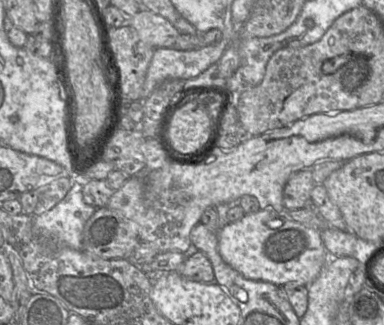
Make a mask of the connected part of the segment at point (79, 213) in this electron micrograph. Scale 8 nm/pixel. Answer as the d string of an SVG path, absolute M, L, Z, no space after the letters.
M73 181L62 201L33 218L35 228L55 246L82 250L84 225L97 210L84 202L82 189L82 182Z

